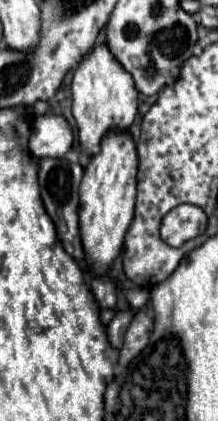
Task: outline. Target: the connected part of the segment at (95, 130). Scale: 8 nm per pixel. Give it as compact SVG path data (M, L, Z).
M101 45L93 49L75 69L73 77L73 117L79 129L79 143L83 153L89 157L97 155L101 149L101 139L105 133L117 129L127 131L137 115L137 97L135 85L131 85L131 77L127 71L107 53L107 47Z

